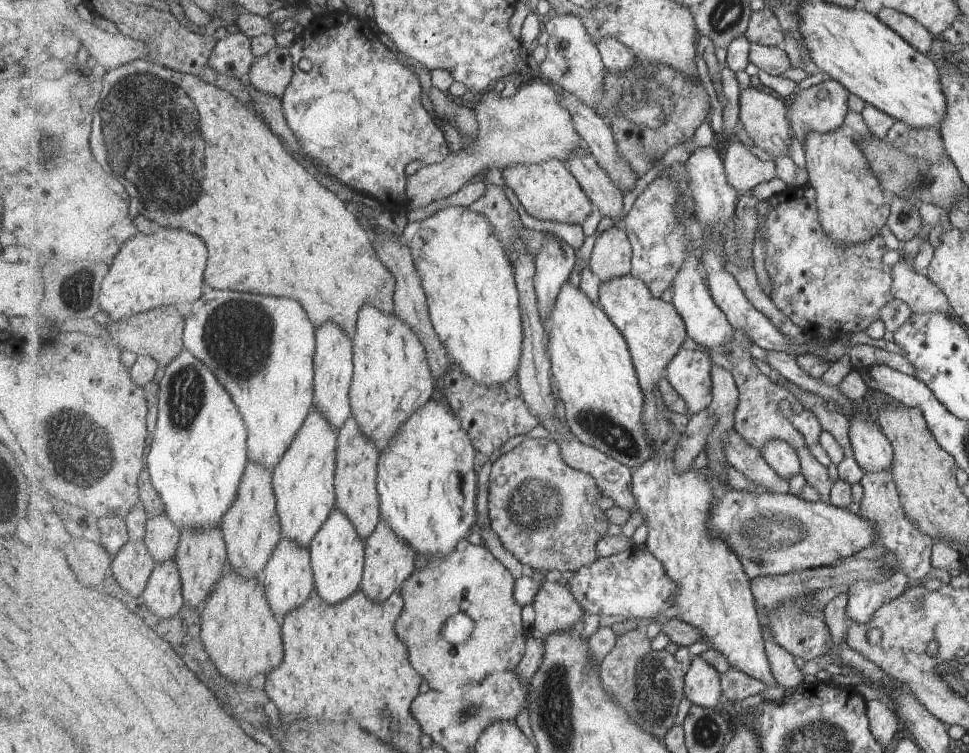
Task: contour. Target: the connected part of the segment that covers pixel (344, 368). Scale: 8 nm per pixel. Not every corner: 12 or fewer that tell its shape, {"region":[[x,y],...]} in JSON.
{"region":[[317,330],[314,406],[341,429],[353,416],[352,336]]}

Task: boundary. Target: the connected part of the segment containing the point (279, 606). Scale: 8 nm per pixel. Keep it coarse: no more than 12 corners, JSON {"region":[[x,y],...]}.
{"region":[[282,537],[262,581],[283,622],[316,588],[312,551]]}

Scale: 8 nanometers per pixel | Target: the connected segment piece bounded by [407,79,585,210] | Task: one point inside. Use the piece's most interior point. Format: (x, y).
(532, 126)

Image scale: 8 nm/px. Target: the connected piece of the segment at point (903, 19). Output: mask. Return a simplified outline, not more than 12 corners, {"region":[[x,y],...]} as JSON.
{"region":[[881,9],[876,15],[921,54],[932,34],[913,17]]}

